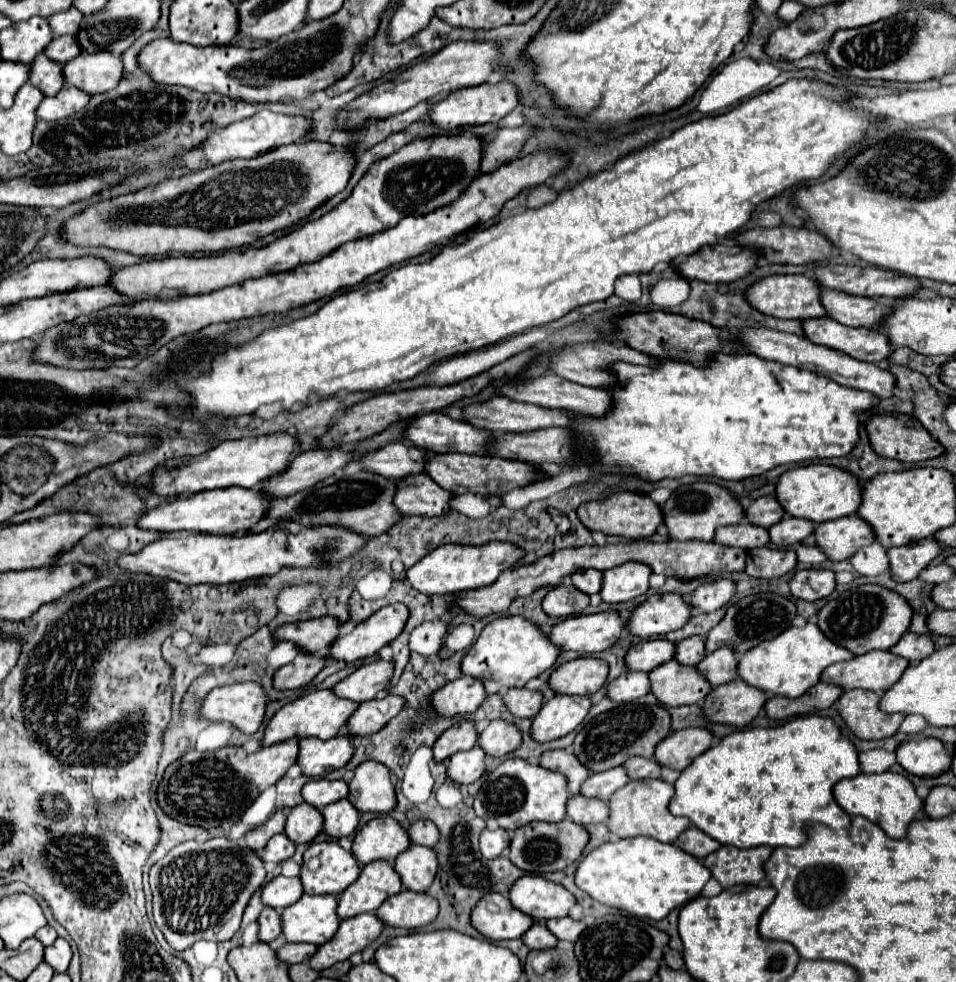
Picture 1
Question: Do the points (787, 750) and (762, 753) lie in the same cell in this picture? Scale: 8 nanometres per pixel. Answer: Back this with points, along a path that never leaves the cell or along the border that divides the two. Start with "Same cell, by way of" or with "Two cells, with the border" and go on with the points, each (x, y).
Same cell, by way of (774, 750)

